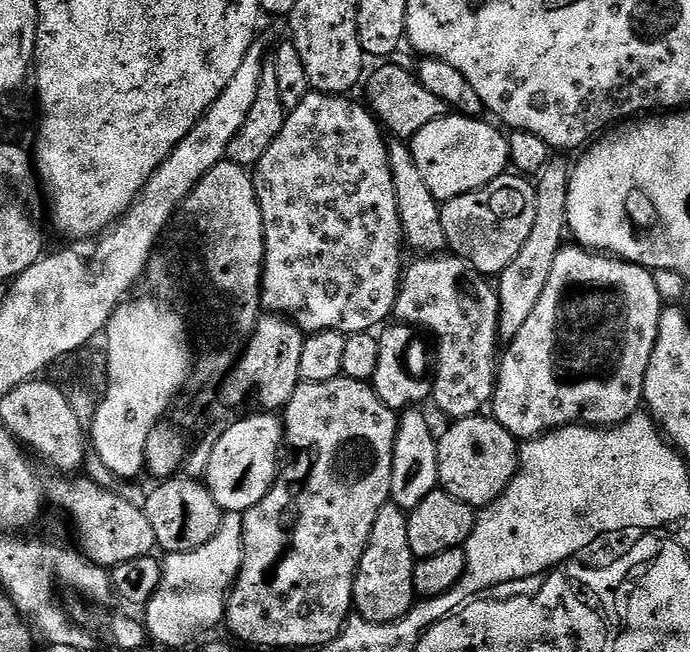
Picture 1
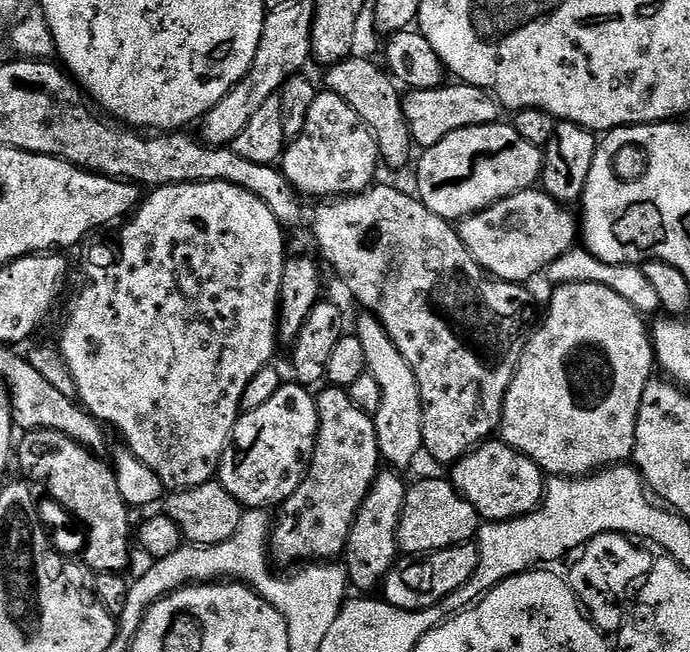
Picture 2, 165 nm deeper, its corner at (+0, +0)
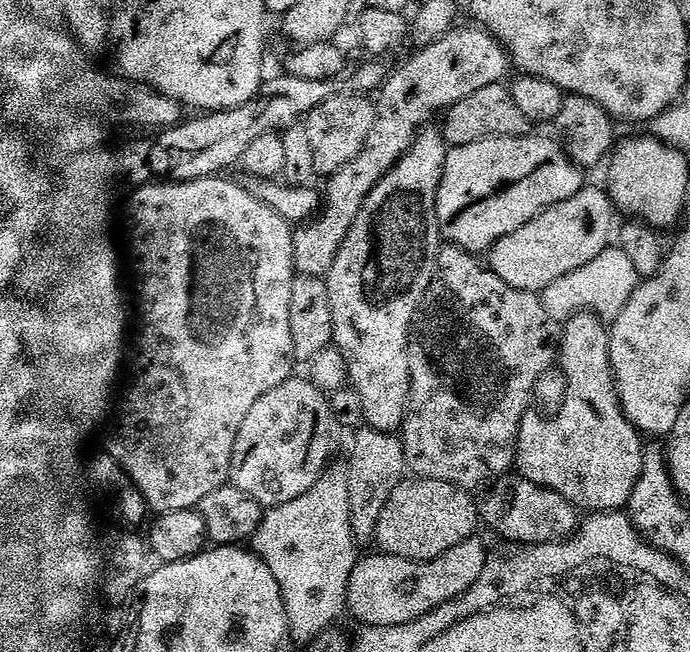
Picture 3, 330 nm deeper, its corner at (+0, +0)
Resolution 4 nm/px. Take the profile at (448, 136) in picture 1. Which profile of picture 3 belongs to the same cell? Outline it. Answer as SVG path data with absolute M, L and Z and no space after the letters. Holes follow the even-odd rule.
M536 135L495 136L449 151L436 203L440 231L445 241L473 254L487 253L502 238L506 238L506 234L514 234L514 230L526 226L526 222L542 214L542 210L558 202L566 202L566 198L574 198L574 194L585 187L585 173L569 160L563 147L555 139L547 140Z

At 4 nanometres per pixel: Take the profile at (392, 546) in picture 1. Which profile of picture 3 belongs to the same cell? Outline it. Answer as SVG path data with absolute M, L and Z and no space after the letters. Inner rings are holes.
M367 426L355 429L352 440L352 457L346 460L348 465L348 481L350 482L350 506L352 507L352 532L356 536L357 545L371 545L376 539L378 520L382 518L382 510L386 502L390 502L390 494L405 479L404 442L399 435L374 430Z

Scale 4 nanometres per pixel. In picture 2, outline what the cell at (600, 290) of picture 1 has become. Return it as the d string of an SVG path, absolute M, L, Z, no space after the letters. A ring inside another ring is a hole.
M578 282L559 285L553 292L556 293L548 300L548 313L545 314L540 329L538 324L535 331L529 335L528 342L524 345L524 353L520 355L514 378L504 395L498 436L505 444L509 444L514 450L530 458L549 477L587 476L599 469L631 461L634 450L634 430L638 422L638 406L642 402L642 390L646 390L649 380L653 379L656 353L652 350L650 328L645 317L641 316L638 310L634 310L634 306L630 306L630 302L622 298L622 294L614 294L610 286L602 286L594 282Z

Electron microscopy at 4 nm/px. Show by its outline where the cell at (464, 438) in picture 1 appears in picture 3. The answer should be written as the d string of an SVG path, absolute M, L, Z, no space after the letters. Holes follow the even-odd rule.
M501 478L487 489L488 497L479 501L480 519L489 524L500 536L505 536L512 546L531 544L559 544L575 533L578 527L578 509L562 494L538 486L523 478Z

